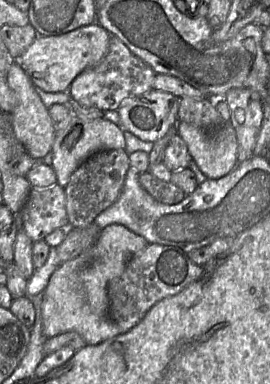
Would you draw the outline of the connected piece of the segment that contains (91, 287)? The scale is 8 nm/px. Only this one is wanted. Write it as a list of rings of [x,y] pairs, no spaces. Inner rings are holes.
[[[112,224],[101,230],[95,247],[58,266],[43,292],[41,314],[45,337],[77,332],[87,345],[97,345],[122,334],[109,317],[107,288],[113,279],[122,275],[133,256],[148,244],[145,238],[126,227]]]

